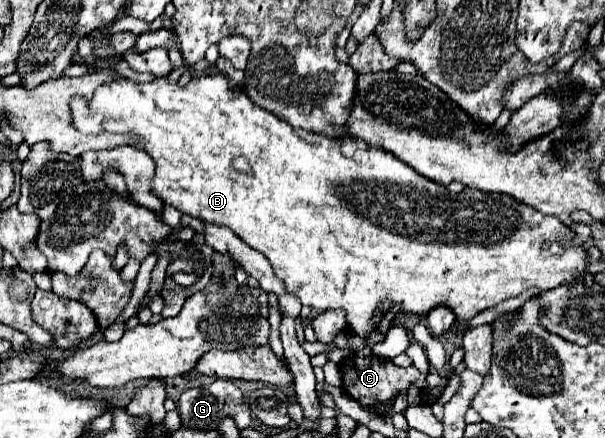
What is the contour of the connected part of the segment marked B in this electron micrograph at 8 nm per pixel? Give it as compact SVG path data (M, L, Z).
M222 74L200 76L196 80L190 80L186 86L166 82L164 78L156 78L150 84L134 84L132 80L120 76L110 86L98 86L94 92L94 98L88 104L82 98L72 98L72 118L74 118L74 126L82 134L98 134L98 130L106 130L106 132L118 132L118 134L134 134L142 138L142 142L134 146L146 150L156 162L156 176L152 182L152 190L160 200L204 222L228 226L238 238L242 238L248 246L262 252L270 260L274 274L280 280L284 280L286 290L290 294L296 294L302 300L302 304L316 308L316 312L344 308L348 326L360 338L366 338L366 340L374 334L376 306L386 298L390 300L394 308L404 310L404 314L426 318L428 310L436 306L448 306L454 312L458 322L466 322L466 320L472 320L478 312L486 308L494 308L496 304L508 298L520 296L526 290L532 290L532 288L550 290L560 284L570 286L574 280L578 280L586 272L586 266L588 266L588 252L582 246L572 244L576 236L574 230L562 224L556 216L540 214L538 210L532 210L532 206L524 206L522 202L516 202L514 198L504 196L504 194L486 194L486 192L472 190L472 188L464 188L460 194L450 194L444 186L432 182L430 178L424 178L422 174L416 174L416 170L412 170L408 164L400 162L394 154L382 148L370 148L364 142L354 142L348 138L330 138L324 134L306 132L306 130L288 126L288 122L276 118L272 112L252 104L252 100L240 88L234 88L228 82L228 78Z

